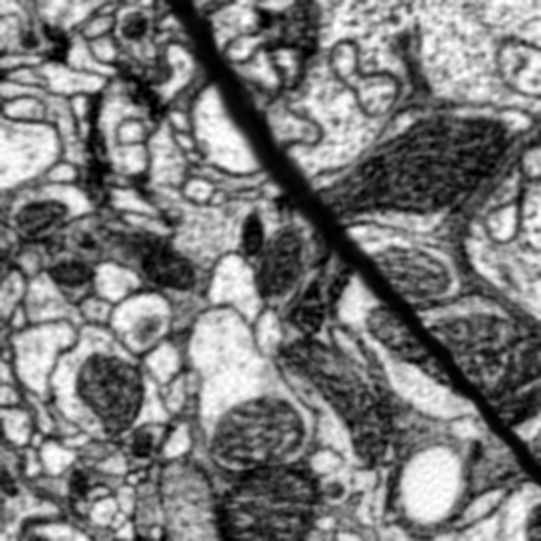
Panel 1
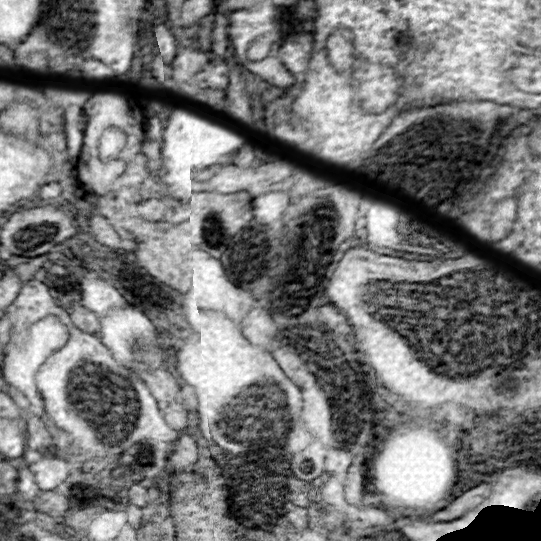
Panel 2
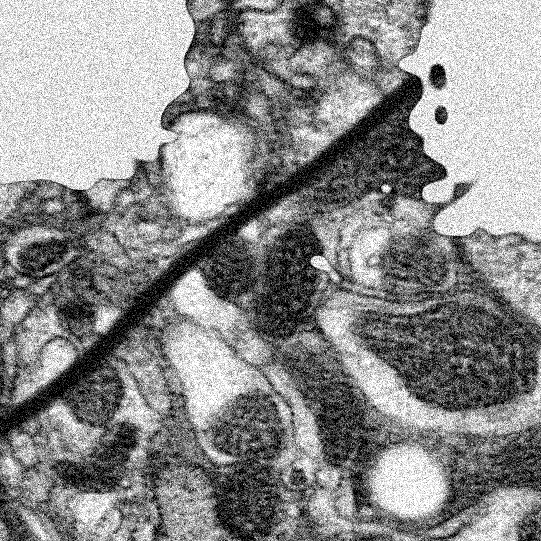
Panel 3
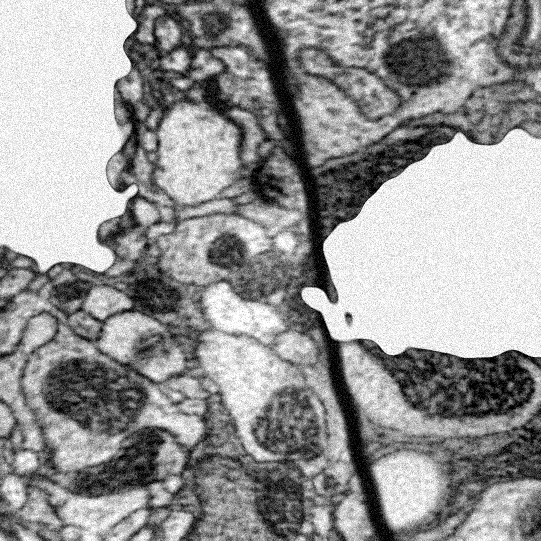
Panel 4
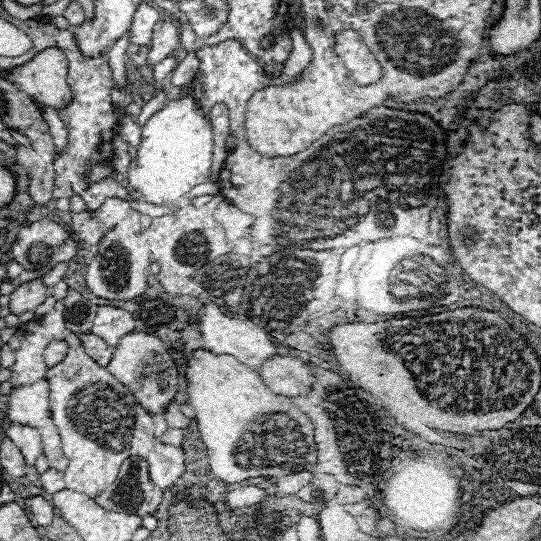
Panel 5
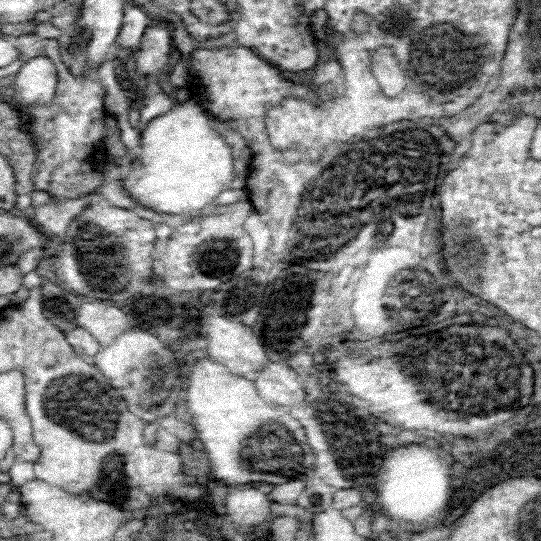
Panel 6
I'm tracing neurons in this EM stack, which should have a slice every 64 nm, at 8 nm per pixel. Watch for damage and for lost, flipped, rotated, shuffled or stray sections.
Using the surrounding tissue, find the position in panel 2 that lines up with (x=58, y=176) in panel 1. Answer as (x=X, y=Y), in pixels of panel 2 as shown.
(x=51, y=198)

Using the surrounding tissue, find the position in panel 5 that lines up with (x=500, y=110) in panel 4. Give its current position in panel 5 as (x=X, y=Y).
(x=485, y=96)

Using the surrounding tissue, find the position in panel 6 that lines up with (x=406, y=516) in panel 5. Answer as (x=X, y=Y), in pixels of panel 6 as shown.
(x=400, y=512)

